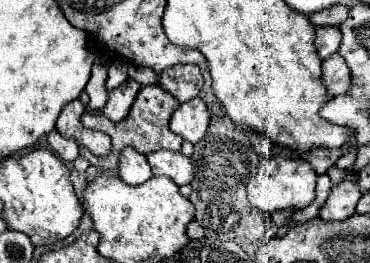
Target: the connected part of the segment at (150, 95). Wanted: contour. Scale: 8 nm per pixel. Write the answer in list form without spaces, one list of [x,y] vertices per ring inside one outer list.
[[[146,85],[140,89],[128,117],[120,123],[112,123],[110,119],[104,119],[104,115],[100,113],[94,113],[94,111],[86,111],[82,115],[82,125],[88,127],[88,129],[98,129],[98,131],[104,131],[106,135],[110,135],[112,139],[112,149],[110,149],[110,155],[108,157],[96,157],[92,155],[86,147],[80,147],[80,155],[86,157],[92,165],[96,165],[100,171],[116,171],[118,169],[118,155],[124,147],[136,147],[140,153],[148,155],[148,153],[154,153],[154,151],[160,151],[160,149],[172,149],[172,151],[180,151],[180,145],[182,145],[182,139],[176,137],[170,127],[168,127],[168,121],[174,113],[174,109],[178,107],[180,103],[168,93],[164,91],[162,87],[158,85]]]

